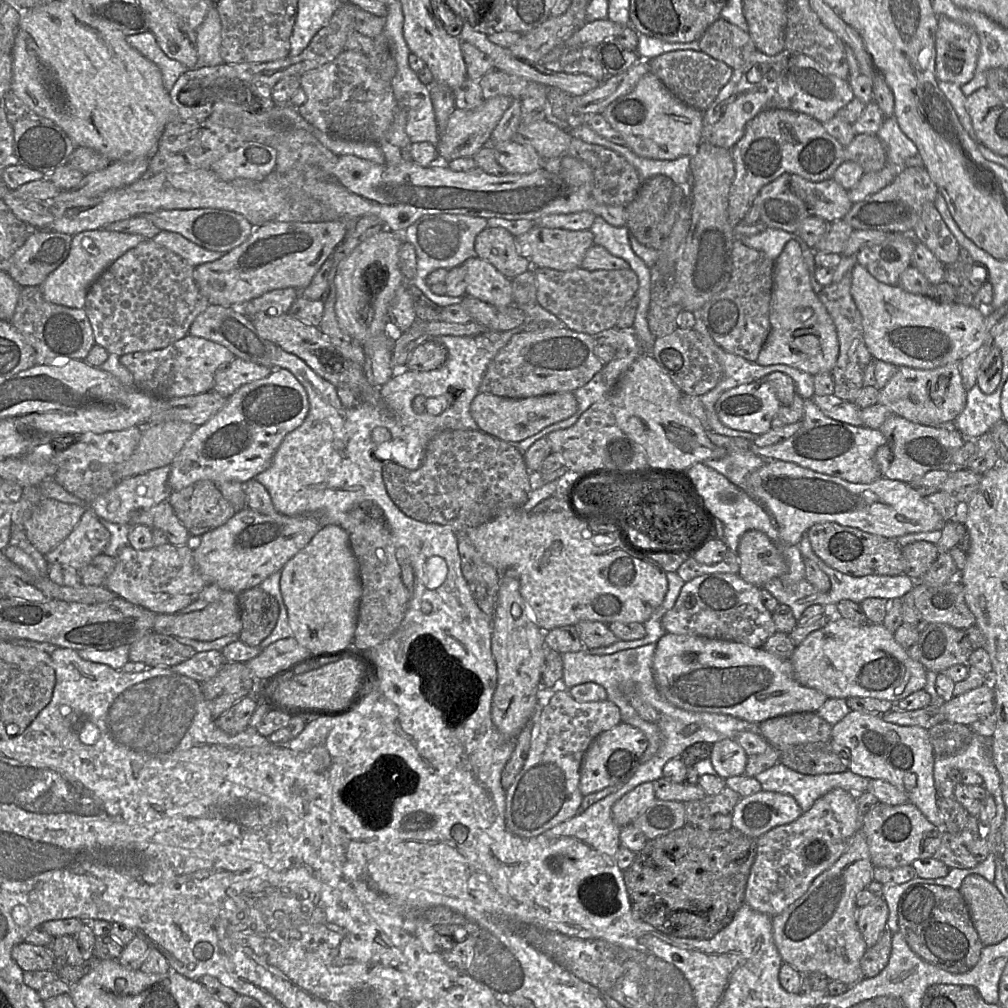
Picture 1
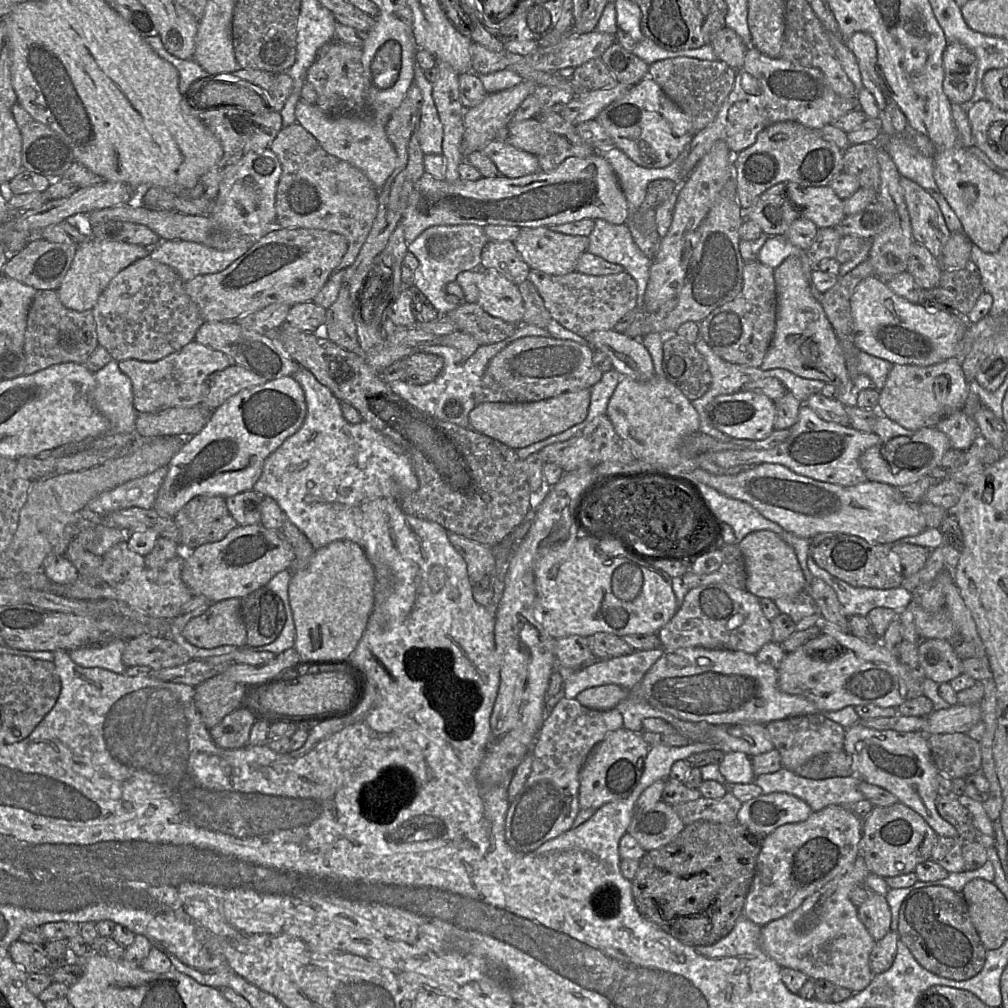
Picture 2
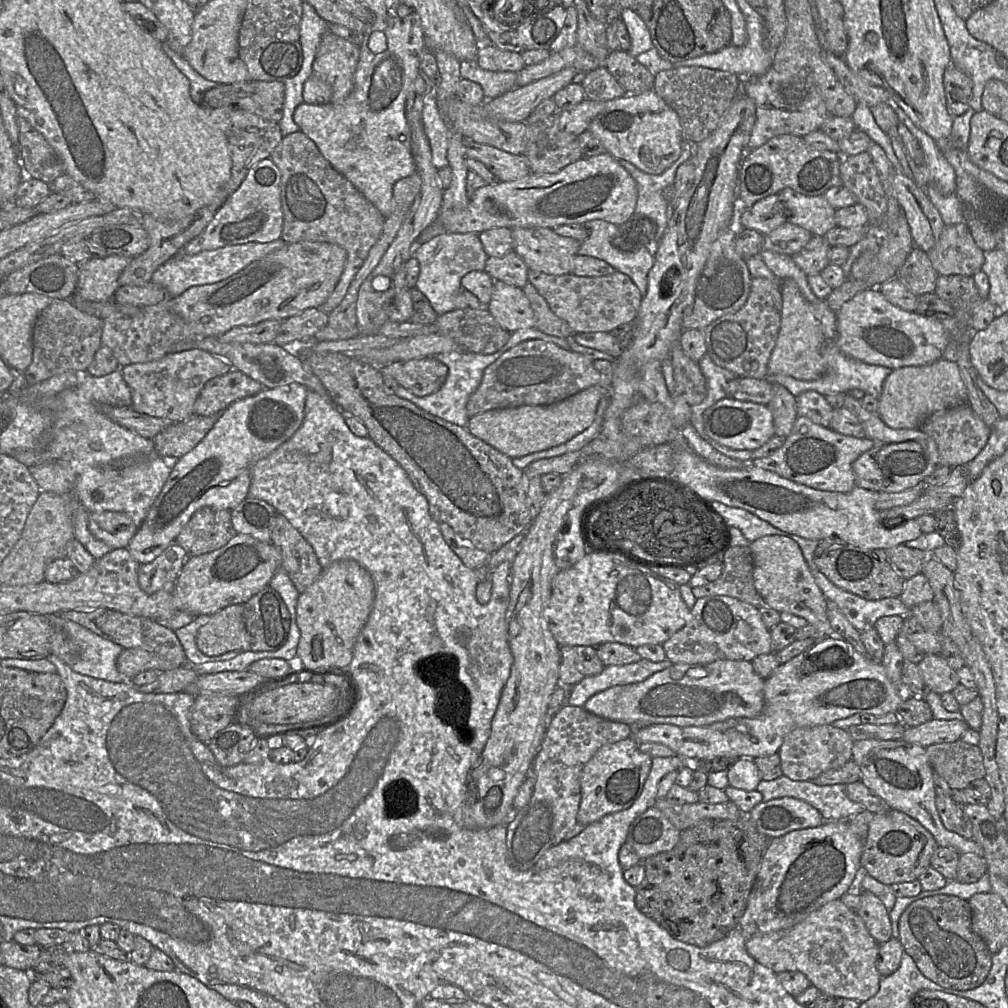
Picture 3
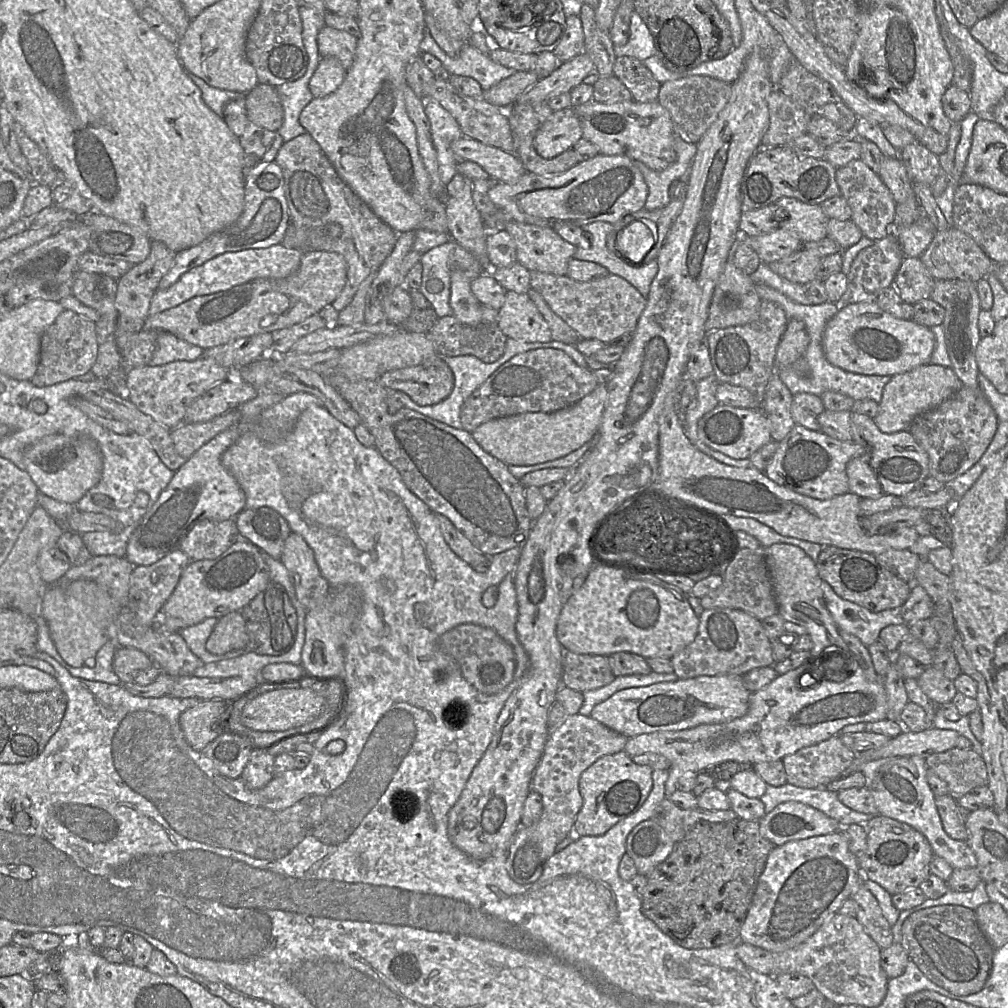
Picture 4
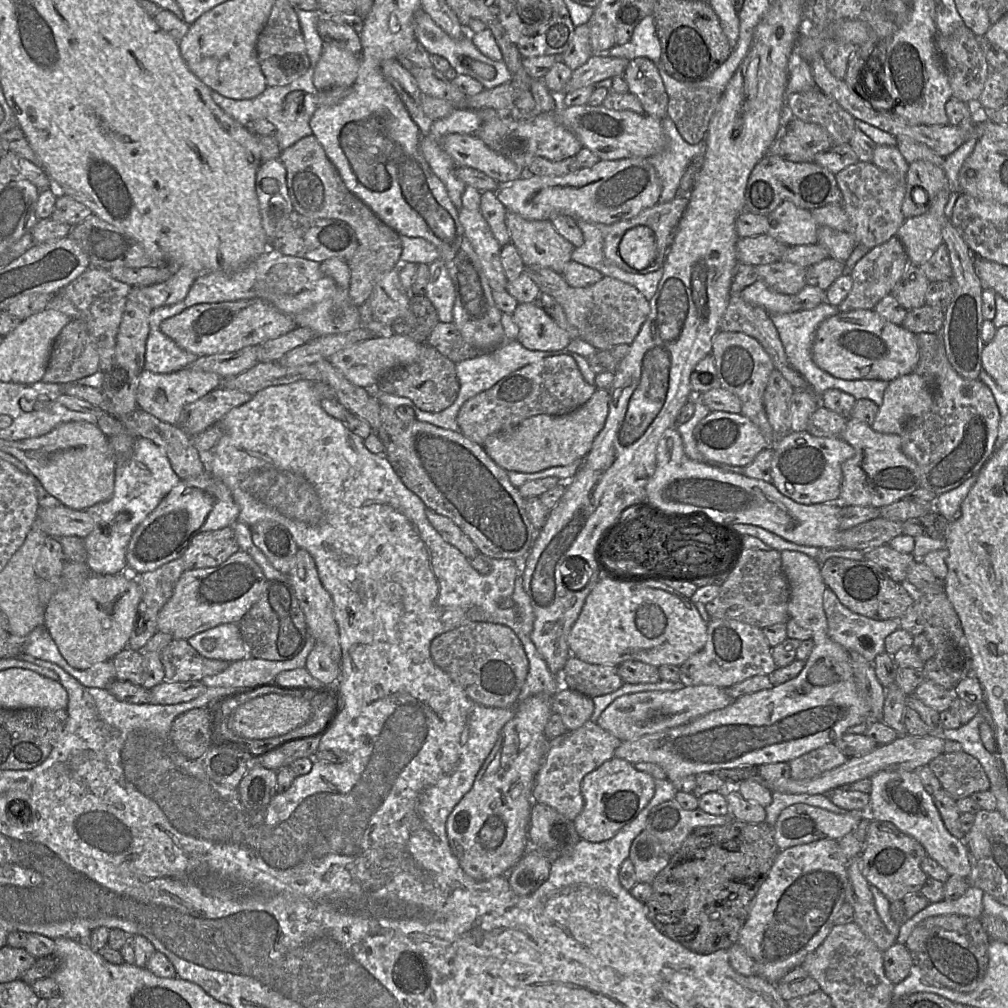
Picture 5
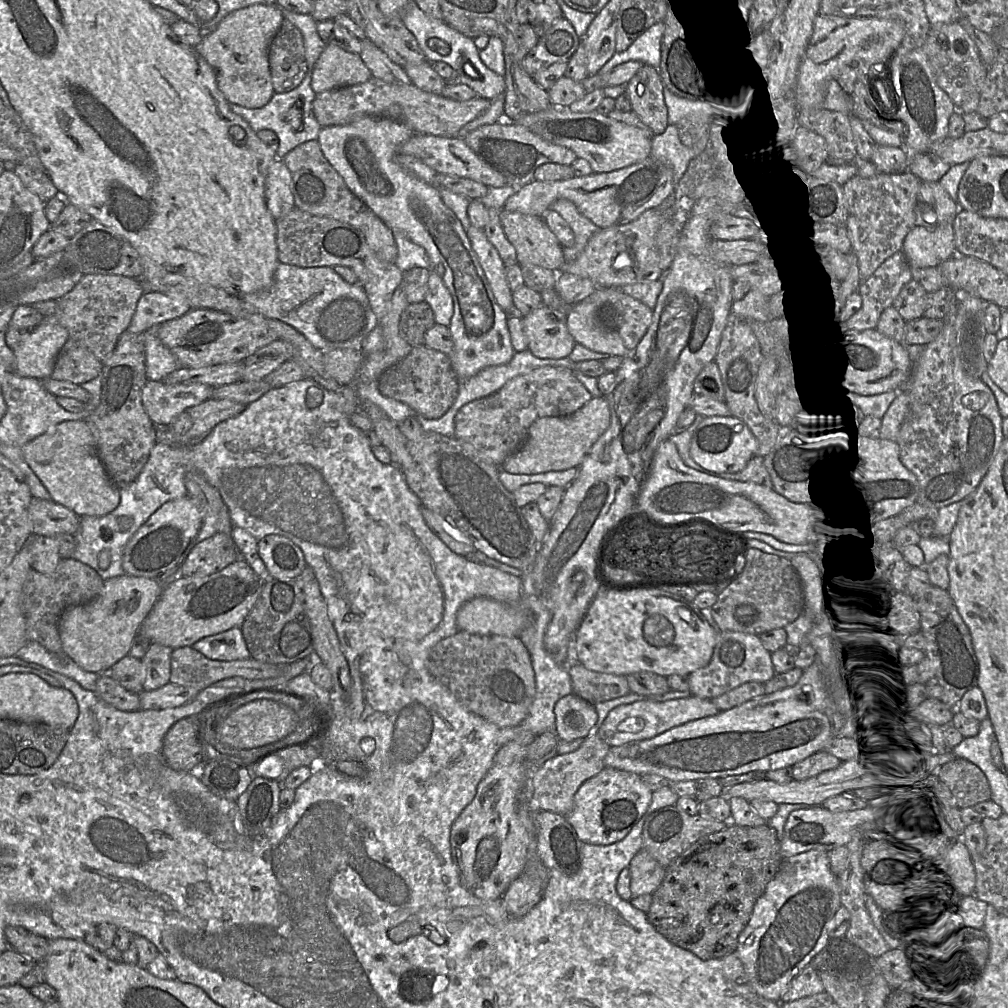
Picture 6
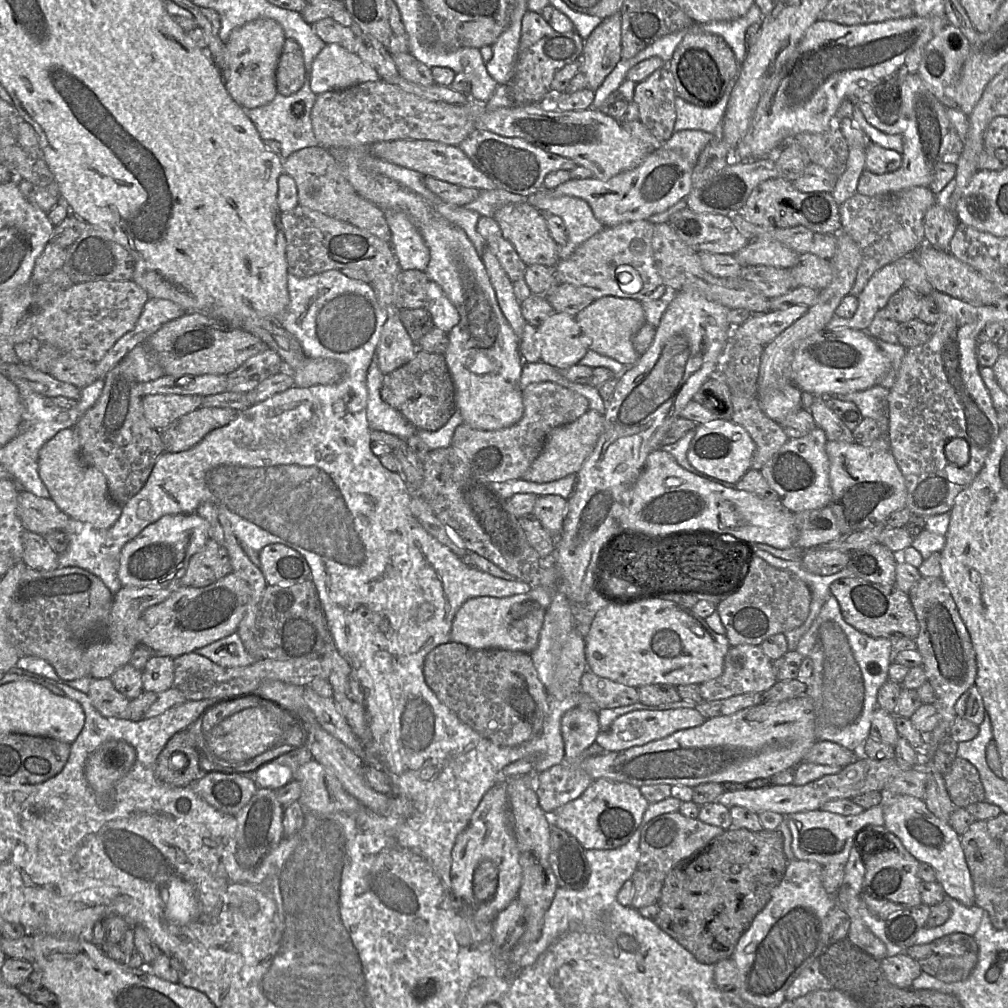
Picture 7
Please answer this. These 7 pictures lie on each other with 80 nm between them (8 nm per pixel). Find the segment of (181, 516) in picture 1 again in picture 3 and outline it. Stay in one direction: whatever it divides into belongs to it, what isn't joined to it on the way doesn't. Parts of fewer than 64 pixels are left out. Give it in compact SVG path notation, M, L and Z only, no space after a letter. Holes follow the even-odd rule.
M197 510L176 538L188 556L199 556L226 545L237 534L229 510Z

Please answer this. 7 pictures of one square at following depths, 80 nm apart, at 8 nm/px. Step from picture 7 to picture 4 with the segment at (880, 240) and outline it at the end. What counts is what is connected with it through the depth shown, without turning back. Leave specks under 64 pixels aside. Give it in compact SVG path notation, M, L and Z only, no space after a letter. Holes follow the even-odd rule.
M858 158L836 170L836 181L841 195L851 209L851 220L860 229L862 236L874 242L888 236L896 202L880 176Z

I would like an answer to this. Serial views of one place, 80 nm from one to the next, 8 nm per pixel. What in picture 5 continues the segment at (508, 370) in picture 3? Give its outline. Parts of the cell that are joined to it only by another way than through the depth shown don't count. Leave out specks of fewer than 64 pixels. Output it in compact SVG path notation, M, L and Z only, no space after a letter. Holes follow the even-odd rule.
M565 354L548 356L507 374L490 389L467 400L458 412L457 422L460 432L465 437L483 446L489 436L508 432L529 417L540 414L563 415L570 413L588 401L595 390L596 386L585 381L572 357Z

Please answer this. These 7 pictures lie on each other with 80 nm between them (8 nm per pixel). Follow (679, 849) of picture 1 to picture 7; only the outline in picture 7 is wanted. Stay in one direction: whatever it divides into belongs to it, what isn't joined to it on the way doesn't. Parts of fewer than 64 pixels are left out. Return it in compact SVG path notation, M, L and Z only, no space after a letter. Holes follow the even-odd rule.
M732 826L703 849L681 861L665 876L654 922L703 964L715 965L731 958L741 936L770 901L788 863L783 838L778 830L755 832Z

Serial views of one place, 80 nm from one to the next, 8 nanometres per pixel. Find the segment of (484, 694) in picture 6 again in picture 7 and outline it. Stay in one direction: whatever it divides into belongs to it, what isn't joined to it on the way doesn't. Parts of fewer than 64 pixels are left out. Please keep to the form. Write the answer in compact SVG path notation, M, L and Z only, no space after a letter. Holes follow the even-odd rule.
M449 641L426 656L424 679L461 722L492 743L520 746L542 731L548 714L545 687L538 678L530 654L502 649L472 649Z

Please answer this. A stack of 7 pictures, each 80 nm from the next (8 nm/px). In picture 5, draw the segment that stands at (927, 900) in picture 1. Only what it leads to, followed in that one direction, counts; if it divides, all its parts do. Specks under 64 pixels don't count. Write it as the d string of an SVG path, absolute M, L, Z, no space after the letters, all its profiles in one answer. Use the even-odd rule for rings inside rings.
M957 914L932 916L920 922L905 946L913 964L939 985L960 993L974 991L982 982L988 967L990 938L978 918Z

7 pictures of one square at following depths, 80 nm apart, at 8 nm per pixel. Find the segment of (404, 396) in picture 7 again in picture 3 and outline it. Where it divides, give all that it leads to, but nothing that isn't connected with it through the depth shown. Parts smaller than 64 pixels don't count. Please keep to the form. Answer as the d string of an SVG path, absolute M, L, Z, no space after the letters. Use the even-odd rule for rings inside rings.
M435 357L397 361L381 368L382 375L392 376L416 396L437 392L445 383L448 367Z

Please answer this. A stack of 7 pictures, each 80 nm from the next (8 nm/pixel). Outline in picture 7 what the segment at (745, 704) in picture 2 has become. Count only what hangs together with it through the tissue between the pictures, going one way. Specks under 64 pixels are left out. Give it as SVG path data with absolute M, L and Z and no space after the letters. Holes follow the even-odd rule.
M696 706L680 707L665 710L635 710L616 718L609 729L601 730L596 743L605 752L622 751L634 746L641 746L651 741L663 739L676 731L701 725L706 719L699 713Z

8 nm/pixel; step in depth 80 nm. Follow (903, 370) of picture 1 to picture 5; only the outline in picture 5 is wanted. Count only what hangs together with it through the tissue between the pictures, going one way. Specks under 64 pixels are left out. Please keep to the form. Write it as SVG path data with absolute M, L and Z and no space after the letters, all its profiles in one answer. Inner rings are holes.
M912 372L892 380L884 392L872 428L880 433L899 434L912 417L927 411L933 400L931 384Z

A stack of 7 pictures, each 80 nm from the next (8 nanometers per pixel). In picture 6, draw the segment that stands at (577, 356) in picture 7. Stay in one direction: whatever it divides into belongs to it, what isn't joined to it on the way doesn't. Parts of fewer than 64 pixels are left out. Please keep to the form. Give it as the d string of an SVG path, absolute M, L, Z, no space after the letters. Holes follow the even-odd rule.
M545 305L522 317L523 330L528 340L528 350L542 359L569 358L576 341L569 332L564 313Z

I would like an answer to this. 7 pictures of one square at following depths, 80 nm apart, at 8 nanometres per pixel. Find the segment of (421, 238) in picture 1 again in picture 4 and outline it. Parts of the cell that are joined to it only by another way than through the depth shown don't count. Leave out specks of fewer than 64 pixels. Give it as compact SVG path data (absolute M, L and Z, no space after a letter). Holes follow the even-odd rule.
M453 239L430 249L422 254L419 260L422 265L422 282L419 291L427 298L430 280L438 278L443 284L442 289L451 293L451 273L461 270L471 280L486 274L480 262L468 250Z

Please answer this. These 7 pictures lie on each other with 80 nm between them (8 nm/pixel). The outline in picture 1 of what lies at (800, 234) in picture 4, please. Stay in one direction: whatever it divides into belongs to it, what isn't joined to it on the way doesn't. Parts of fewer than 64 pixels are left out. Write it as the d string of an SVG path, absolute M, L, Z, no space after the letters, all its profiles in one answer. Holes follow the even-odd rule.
M790 175L790 188L805 201L810 214L831 222L842 219L851 209L848 191L833 178L812 182L799 175Z

